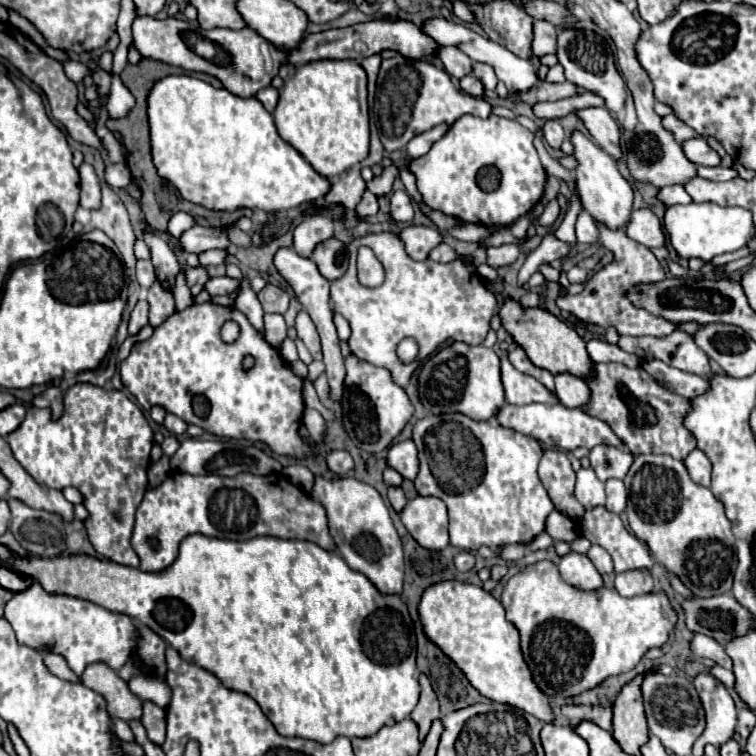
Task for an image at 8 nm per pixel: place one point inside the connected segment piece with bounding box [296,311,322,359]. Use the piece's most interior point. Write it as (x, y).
(307, 332)

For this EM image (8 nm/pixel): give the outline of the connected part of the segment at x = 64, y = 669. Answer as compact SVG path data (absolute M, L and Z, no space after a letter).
M46 653L46 655L44 655L44 663L46 663L48 669L52 669L52 673L58 675L60 679L66 679L66 681L78 681L78 677L68 669L68 663L64 661L62 655Z

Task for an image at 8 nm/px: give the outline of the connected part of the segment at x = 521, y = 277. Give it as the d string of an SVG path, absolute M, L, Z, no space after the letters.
M550 231L550 233L542 239L540 247L534 249L534 251L528 255L526 263L522 265L522 269L520 269L520 273L518 273L518 283L524 285L524 283L530 279L530 275L538 271L538 267L540 267L542 263L552 263L552 261L556 261L556 259L564 259L564 257L570 255L570 251L572 251L572 245L556 239L554 231Z

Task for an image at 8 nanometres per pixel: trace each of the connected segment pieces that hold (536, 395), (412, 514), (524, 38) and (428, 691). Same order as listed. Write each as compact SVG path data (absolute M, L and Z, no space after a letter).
M502 355L502 381L504 381L504 391L506 391L508 403L514 403L514 405L526 405L526 403L554 405L554 403L560 403L556 393L548 391L540 381L514 369L506 355Z
M414 497L402 509L400 519L426 549L444 549L448 545L448 511L438 497Z
M492 1L488 5L474 5L470 9L492 41L522 59L532 55L532 19L528 13L524 13L524 9L520 9L520 5L512 1Z
M424 673L420 675L420 687L422 687L422 695L410 717L416 721L416 725L420 729L420 741L424 741L426 733L430 731L432 721L436 717L440 717L440 705L438 705L438 697L430 685L430 679Z

